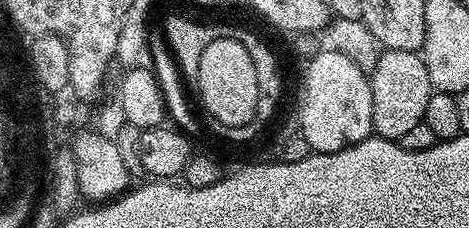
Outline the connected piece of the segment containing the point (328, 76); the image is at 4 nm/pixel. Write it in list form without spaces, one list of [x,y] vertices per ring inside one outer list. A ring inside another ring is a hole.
[[[335,51],[317,52],[308,62],[304,72],[304,83],[300,99],[299,136],[310,143],[310,147],[317,153],[333,153],[342,151],[346,147],[364,141],[372,132],[372,82],[369,74],[363,73],[358,66],[350,63],[346,55]]]

